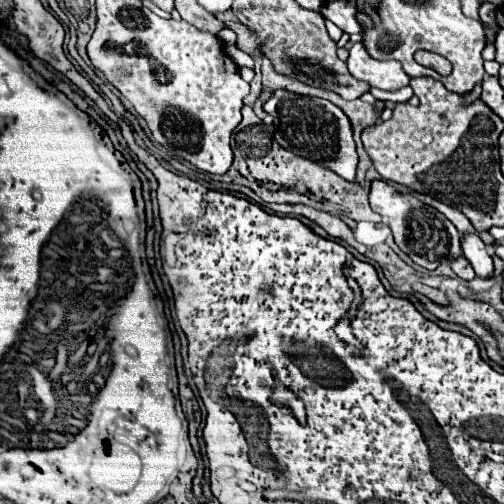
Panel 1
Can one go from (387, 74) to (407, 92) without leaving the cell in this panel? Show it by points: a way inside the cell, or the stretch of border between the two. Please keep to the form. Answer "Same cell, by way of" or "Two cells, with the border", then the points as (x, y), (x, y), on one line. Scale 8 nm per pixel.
Two cells, with the border (370, 87), (375, 87), (389, 92), (395, 92), (397, 90), (402, 89), (403, 87), (410, 85)

